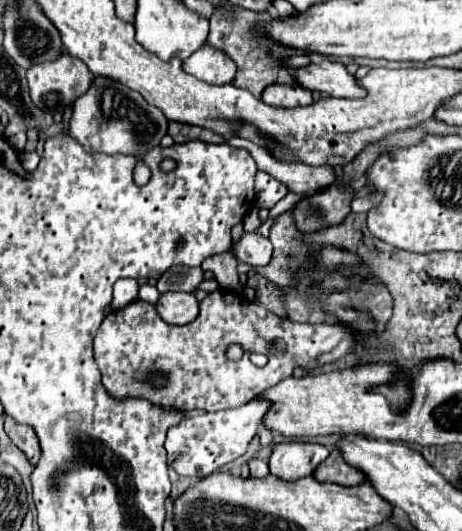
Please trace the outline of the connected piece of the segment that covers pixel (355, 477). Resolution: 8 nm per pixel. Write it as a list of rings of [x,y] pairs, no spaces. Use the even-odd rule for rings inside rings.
[[[334,447],[330,451],[328,459],[316,467],[314,477],[322,483],[338,483],[338,485],[346,485],[346,487],[366,481],[366,475],[362,471],[356,471],[356,467],[352,467],[350,463],[344,463],[338,447]]]

